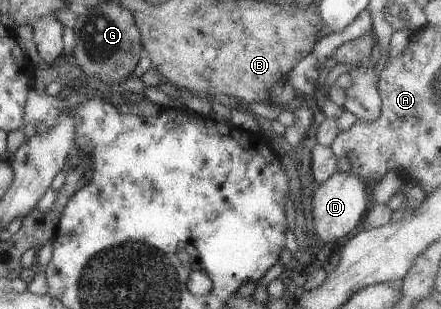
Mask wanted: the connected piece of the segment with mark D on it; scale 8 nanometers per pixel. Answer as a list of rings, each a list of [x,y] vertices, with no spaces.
[[[350,171],[334,172],[326,181],[318,184],[318,188],[311,195],[312,213],[315,230],[314,236],[319,245],[333,242],[344,237],[354,229],[362,219],[362,214],[369,208],[368,186]]]

